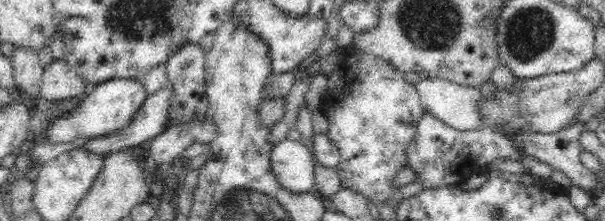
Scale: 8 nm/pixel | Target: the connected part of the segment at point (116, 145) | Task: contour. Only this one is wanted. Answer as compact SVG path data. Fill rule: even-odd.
M170 84L154 94L147 95L144 104L136 110L124 130L89 139L78 149L105 157L106 154L136 147L142 142L154 139L168 128L168 104L173 95Z

